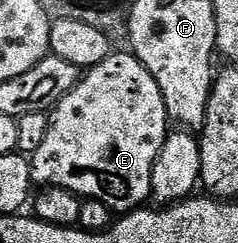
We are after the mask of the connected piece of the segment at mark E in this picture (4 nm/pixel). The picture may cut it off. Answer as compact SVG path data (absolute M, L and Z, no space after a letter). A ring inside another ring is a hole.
M113 53L106 57L106 61L87 68L76 88L52 108L46 141L42 141L41 147L30 157L33 184L61 187L80 196L81 200L102 201L102 205L114 213L143 208L147 204L144 202L152 199L150 177L169 130L166 101L162 101L162 89L158 89L158 81L154 81L146 65L142 65L135 55Z

